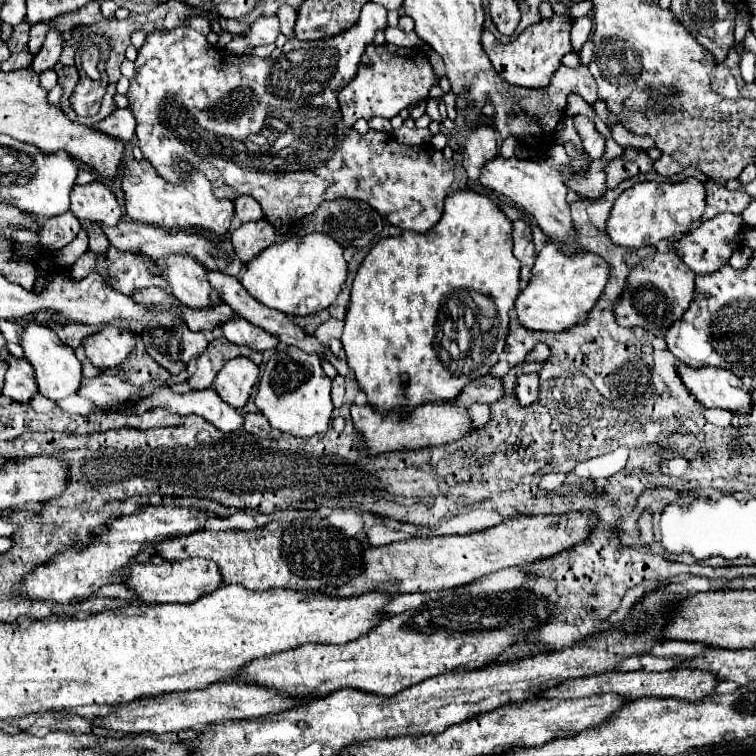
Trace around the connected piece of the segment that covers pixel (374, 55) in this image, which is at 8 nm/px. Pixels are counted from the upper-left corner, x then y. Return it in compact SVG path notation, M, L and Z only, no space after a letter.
M373 42L365 48L361 62L359 62L359 72L355 80L343 92L339 92L339 106L343 112L343 122L353 126L359 118L393 118L397 116L403 108L415 106L421 100L429 98L429 90L437 84L433 66L429 58L423 54L423 50L409 48L409 50L399 50L393 44L381 44L375 46Z

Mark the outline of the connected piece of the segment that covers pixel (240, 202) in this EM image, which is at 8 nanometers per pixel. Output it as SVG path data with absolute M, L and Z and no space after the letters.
M239 196L235 200L235 216L241 222L251 222L251 220L263 218L263 212L261 212L259 204L251 196Z

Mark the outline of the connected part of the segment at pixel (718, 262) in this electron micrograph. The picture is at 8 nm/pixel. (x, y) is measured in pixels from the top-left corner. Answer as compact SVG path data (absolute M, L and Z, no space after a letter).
M719 214L711 220L701 222L697 228L689 230L687 234L683 234L683 238L675 242L675 250L679 258L695 274L709 274L725 266L731 254L741 246L741 228L743 228L743 218L739 214Z

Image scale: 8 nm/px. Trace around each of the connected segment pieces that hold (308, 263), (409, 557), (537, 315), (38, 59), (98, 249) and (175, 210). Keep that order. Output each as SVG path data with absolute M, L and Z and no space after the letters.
M313 232L307 236L291 236L259 252L253 260L245 264L245 272L241 274L241 284L257 302L265 304L267 308L279 310L287 316L309 316L319 310L325 310L335 302L335 298L343 288L345 274L347 274L347 262L343 260L343 248L339 248L339 244L331 240L331 236Z
M589 510L565 512L565 514L539 514L519 516L505 520L493 528L471 532L463 536L431 536L431 540L411 538L409 542L393 542L379 548L367 548L365 572L353 584L345 584L337 590L339 596L359 596L373 590L387 590L391 594L405 592L431 592L453 590L475 582L491 572L523 566L535 560L561 554L589 538L597 526L597 516Z
M547 242L547 246L539 252L535 260L527 288L519 294L515 302L519 324L535 332L569 330L577 322L579 314L591 312L591 308L597 304L597 298L603 292L607 278L609 272L603 258L589 252L567 256L559 250L555 242Z
M51 30L49 36L47 36L47 40L45 40L45 44L43 44L43 48L35 56L31 68L37 74L41 74L43 70L51 70L57 64L59 56L61 56L61 48L63 48L63 36L61 36L61 32Z
M87 219L80 220L88 231L89 245L88 250L95 254L105 254L109 247L109 242L99 225Z
M127 160L123 166L121 188L125 192L125 212L131 220L155 224L171 230L203 226L215 234L225 234L231 228L233 202L219 200L211 192L211 182L201 172L191 172L183 184L165 182L149 160Z

